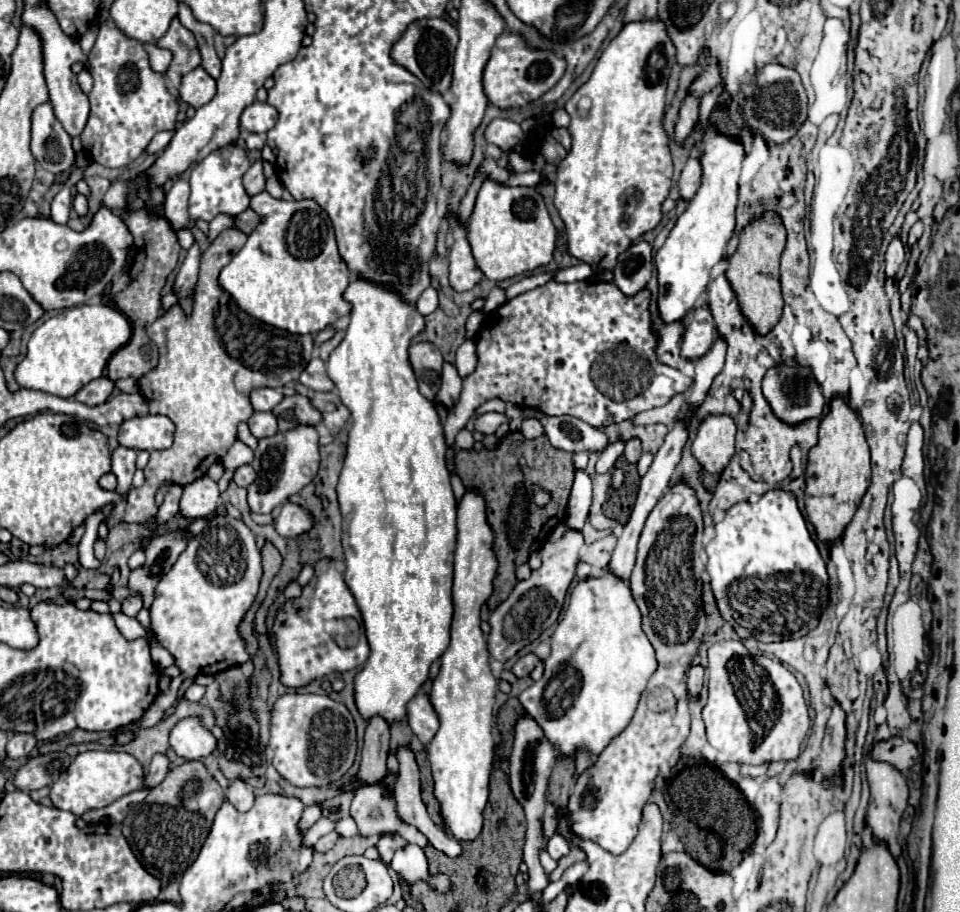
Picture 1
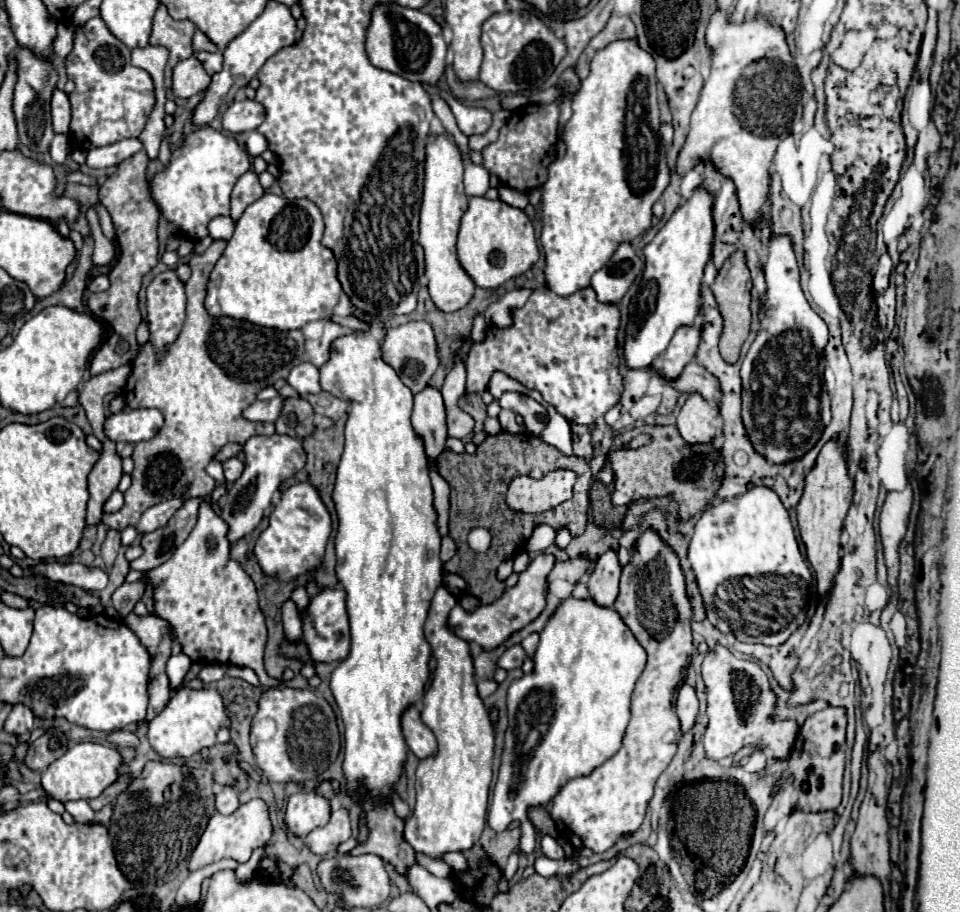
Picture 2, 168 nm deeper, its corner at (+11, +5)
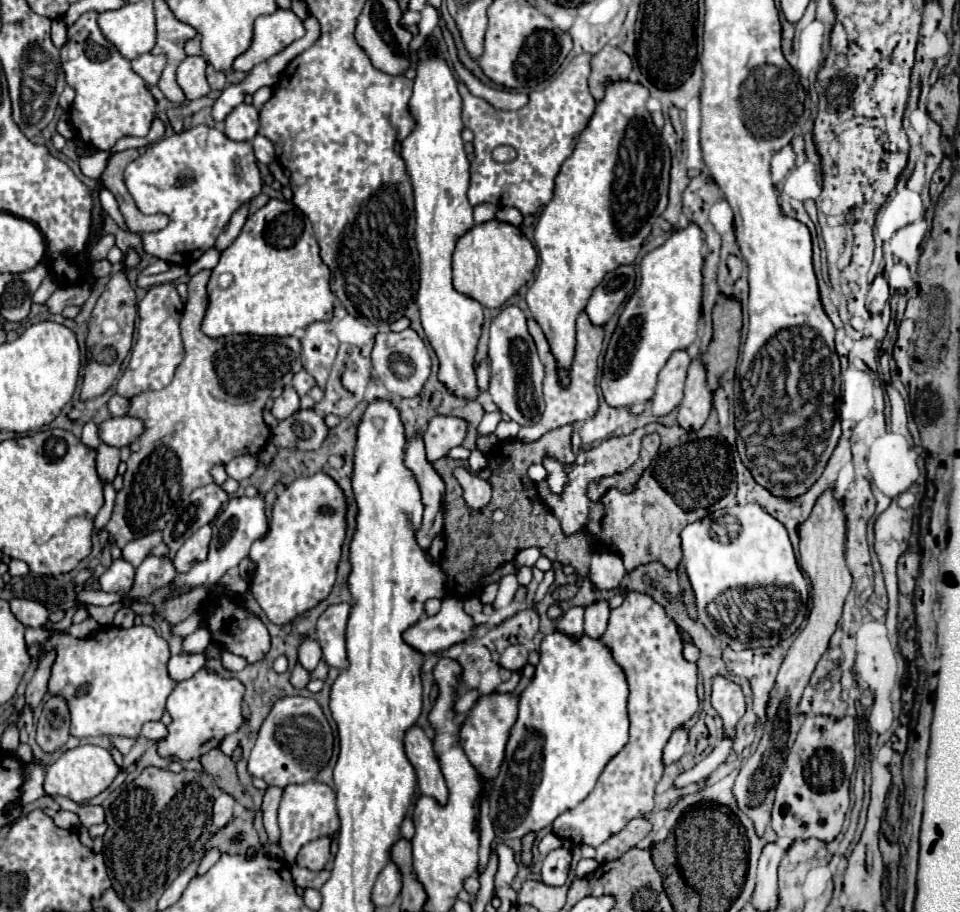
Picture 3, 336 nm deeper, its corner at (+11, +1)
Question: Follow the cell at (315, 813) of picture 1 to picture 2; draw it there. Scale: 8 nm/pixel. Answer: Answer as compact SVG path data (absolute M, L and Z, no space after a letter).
M264 847L257 848L252 853L251 858L247 863L239 864L235 871L236 878L239 882L247 882L256 876L256 871L259 867L260 859L266 855Z

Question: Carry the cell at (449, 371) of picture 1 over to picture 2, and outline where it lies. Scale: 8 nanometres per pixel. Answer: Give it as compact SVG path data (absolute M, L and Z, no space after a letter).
M424 388L414 396L412 428L424 440L424 452L430 462L436 464L446 442L446 412L442 394L434 388Z

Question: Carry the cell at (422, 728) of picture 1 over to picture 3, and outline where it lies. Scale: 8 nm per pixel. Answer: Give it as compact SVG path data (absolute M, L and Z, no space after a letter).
M412 726L406 732L404 746L406 746L408 760L416 770L420 792L436 798L440 804L446 804L448 788L446 788L444 776L440 772L438 758L434 756L432 740L426 736L426 732L420 726Z

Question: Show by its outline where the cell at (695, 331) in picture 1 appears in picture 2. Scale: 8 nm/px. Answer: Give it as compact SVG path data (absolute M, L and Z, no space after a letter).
M682 326L670 340L666 352L664 352L664 366L662 366L662 376L668 380L676 380L684 366L694 360L696 350L700 342L700 330Z

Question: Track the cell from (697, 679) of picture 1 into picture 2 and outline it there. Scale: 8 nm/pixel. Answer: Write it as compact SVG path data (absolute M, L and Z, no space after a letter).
M684 684L680 688L676 710L678 710L678 718L680 718L680 728L684 734L684 732L688 732L688 728L692 728L696 714L698 714L698 698L696 698L694 688L690 688L688 684Z

